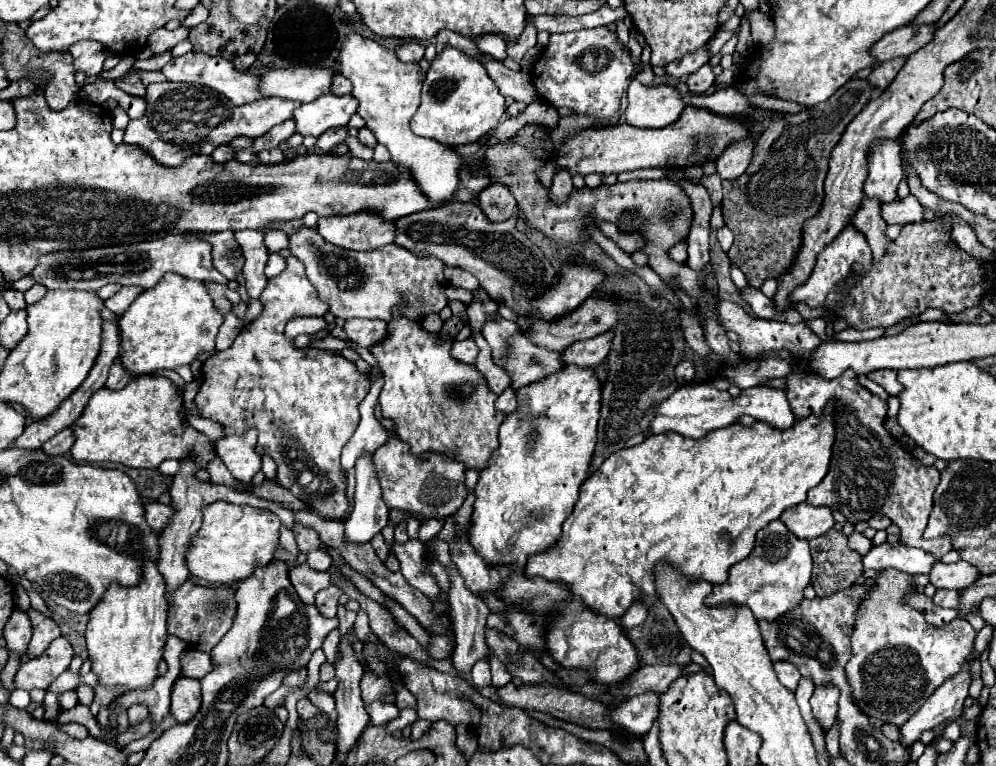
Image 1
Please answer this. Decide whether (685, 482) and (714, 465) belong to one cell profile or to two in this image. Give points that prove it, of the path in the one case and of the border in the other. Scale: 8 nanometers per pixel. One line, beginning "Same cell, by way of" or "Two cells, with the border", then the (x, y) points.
Same cell, by way of (709, 471)

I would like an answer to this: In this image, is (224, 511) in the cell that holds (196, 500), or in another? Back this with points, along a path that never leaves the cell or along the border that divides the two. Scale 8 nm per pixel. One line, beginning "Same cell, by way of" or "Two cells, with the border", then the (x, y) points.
Two cells, with the border (191, 575), (186, 566), (185, 557), (191, 541), (200, 529), (204, 506), (217, 501), (224, 501), (237, 505), (258, 507), (277, 514), (281, 523)

